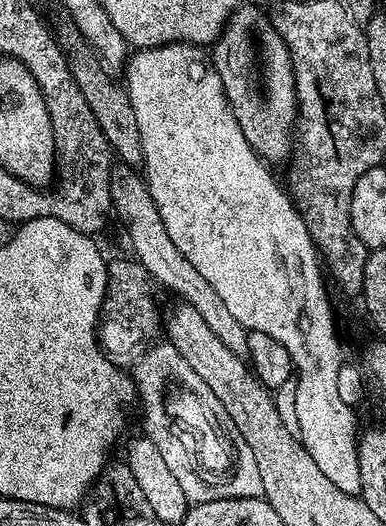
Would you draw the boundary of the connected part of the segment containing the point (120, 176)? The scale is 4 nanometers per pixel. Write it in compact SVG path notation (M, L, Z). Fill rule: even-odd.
M118 165L110 172L110 202L113 214L119 215L126 222L126 231L130 234L131 245L134 246L133 258L142 264L151 280L158 285L163 283L180 295L178 297L183 302L192 305L200 313L200 317L204 317L204 321L212 328L212 333L216 333L216 337L220 337L220 341L224 341L224 345L228 345L232 353L246 357L248 353L246 327L240 325L236 317L232 317L230 310L224 306L224 301L220 301L216 289L212 289L212 285L208 285L208 281L204 281L204 277L196 273L196 265L192 265L192 261L188 261L188 257L184 257L184 253L176 249L152 201L145 178L135 168Z

